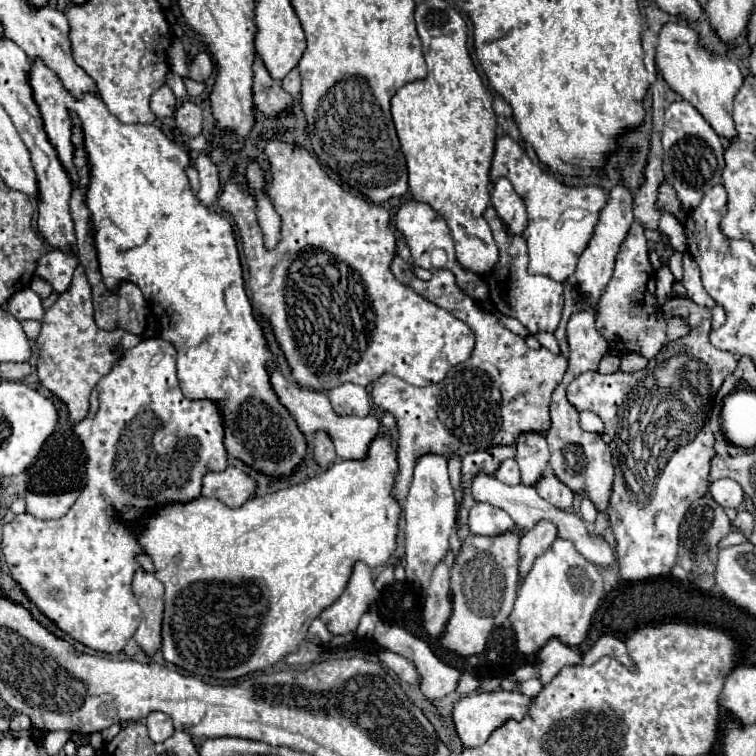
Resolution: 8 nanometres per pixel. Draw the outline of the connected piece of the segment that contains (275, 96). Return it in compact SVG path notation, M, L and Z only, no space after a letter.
M256 54L254 56L254 86L252 86L252 94L254 94L254 104L260 112L264 112L266 116L274 118L278 116L282 110L286 110L288 106L292 106L292 96L288 92L282 90L280 80L270 78L270 74L266 72L262 58Z

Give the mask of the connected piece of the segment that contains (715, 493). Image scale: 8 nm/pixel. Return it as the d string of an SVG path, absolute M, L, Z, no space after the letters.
M720 478L710 484L710 496L724 508L738 508L744 500L744 492L732 478Z

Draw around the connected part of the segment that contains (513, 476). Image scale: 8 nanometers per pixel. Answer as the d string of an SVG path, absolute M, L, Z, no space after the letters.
M504 460L494 476L504 484L520 484L520 470L514 460Z

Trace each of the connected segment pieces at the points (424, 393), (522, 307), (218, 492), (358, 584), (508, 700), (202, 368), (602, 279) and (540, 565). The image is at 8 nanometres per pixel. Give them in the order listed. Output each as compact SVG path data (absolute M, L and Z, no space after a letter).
M396 256L392 260L392 272L420 296L466 322L476 336L472 356L464 364L454 366L454 370L434 386L416 388L394 374L382 374L372 384L370 396L374 404L394 414L398 420L398 472L394 480L394 498L402 502L410 488L414 460L422 454L434 452L444 454L446 458L458 454L464 458L470 452L496 444L514 444L522 432L548 430L550 394L564 378L566 358L552 354L544 346L530 350L518 334L504 328L498 316L464 294L450 270L432 270L430 280L420 280L412 272L410 262Z
M488 206L484 212L484 220L490 224L494 240L500 248L500 260L496 264L496 268L484 276L484 280L490 286L490 300L496 304L496 308L500 310L500 314L512 316L516 320L520 320L532 334L540 334L540 332L554 332L560 316L562 316L562 306L564 306L564 298L562 298L562 284L554 282L548 276L532 276L528 274L528 252L526 252L526 242L522 236L514 236L510 238L494 210L494 206Z
M232 466L222 472L208 472L202 480L202 496L218 498L228 508L238 508L244 504L250 496L254 496L254 490L254 480Z
M356 562L344 594L332 606L320 612L320 620L334 636L354 632L362 614L376 600L376 596L378 590L374 588L372 570L364 562Z
M496 690L496 692L476 692L470 696L464 696L456 706L454 706L454 724L458 730L458 736L462 740L464 746L482 746L492 730L504 726L504 722L508 720L516 720L520 722L520 718L524 718L524 714L528 714L528 706L532 706L534 698L518 694L518 692L504 692L504 690Z
M40 58L32 62L28 82L44 122L44 132L52 142L72 184L76 184L76 170L72 162L74 144L70 140L72 112L80 118L84 150L90 166L86 206L94 226L92 236L104 284L120 286L120 282L132 282L140 286L152 312L158 314L156 322L162 330L158 336L172 342L178 352L178 382L182 394L188 400L210 400L218 406L224 418L226 452L264 476L292 476L308 454L306 436L300 432L296 420L292 414L288 414L272 390L270 372L276 356L270 352L264 330L252 312L250 298L246 296L234 230L222 214L206 208L192 192L186 176L186 168L190 166L188 148L184 144L176 144L154 124L122 124L114 114L108 112L106 104L94 92L88 92L82 98L68 94L58 74L46 68Z
M620 180L608 194L608 202L606 206L600 210L600 216L598 216L598 224L594 228L594 234L592 234L592 240L588 242L586 250L582 252L580 256L580 262L578 262L578 268L576 268L576 280L578 280L578 288L582 292L582 296L590 302L590 304L596 304L598 298L602 296L606 284L610 282L612 278L612 272L614 272L614 264L616 264L616 254L620 252L620 246L630 230L630 224L634 222L634 214L632 214L632 190L624 184L624 180Z
M556 538L552 546L536 558L532 570L522 578L510 624L516 634L516 648L524 656L538 654L552 638L560 638L566 646L578 646L590 628L590 620L606 591L602 574L594 564L584 560L572 542Z

